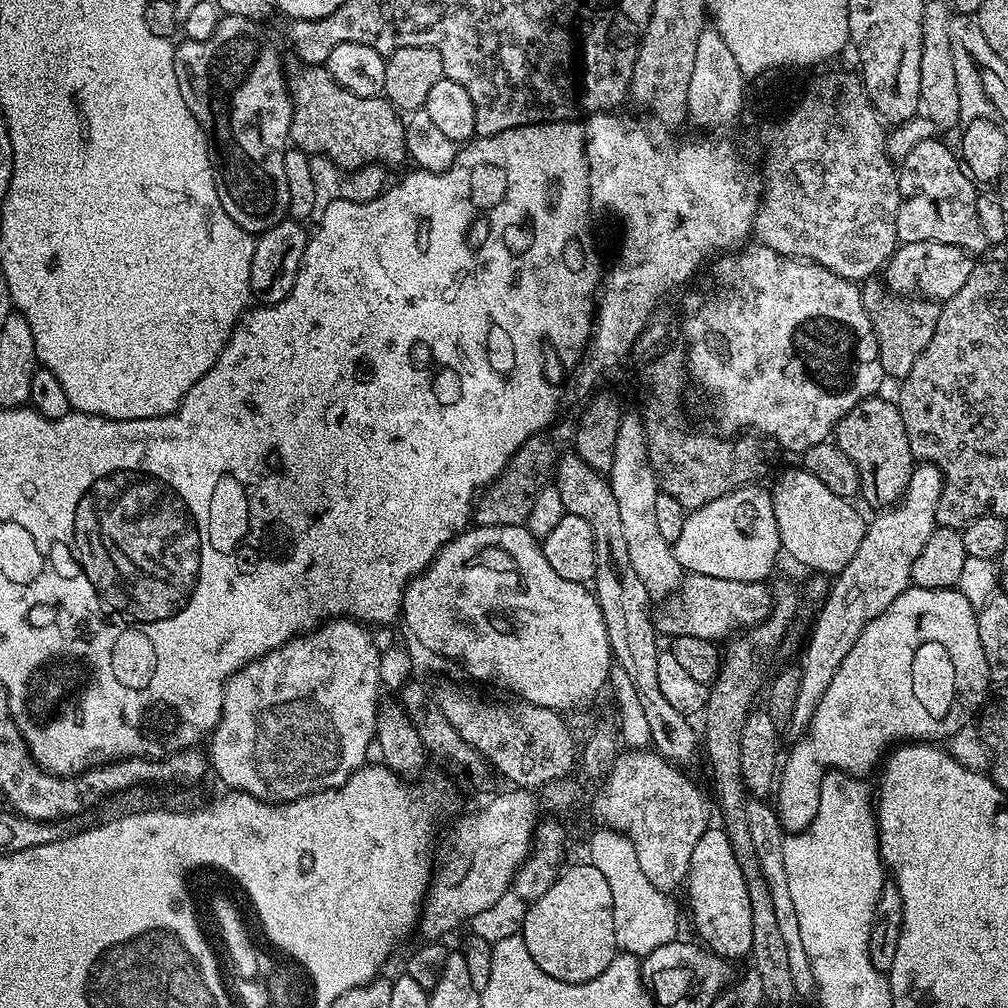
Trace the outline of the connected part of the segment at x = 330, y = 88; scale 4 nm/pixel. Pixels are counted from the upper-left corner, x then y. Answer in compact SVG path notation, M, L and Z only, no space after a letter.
M303 66L287 77L292 97L291 143L311 156L328 156L347 169L377 163L383 166L406 160L405 121L383 95L359 96L346 90L324 66Z

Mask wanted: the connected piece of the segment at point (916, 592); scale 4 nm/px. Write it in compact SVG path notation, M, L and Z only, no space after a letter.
M910 586L898 594L892 605L878 614L866 630L862 630L858 642L850 646L850 654L842 658L834 678L830 678L830 686L826 686L826 694L822 694L811 722L797 739L801 740L789 750L785 760L783 757L778 787L774 792L774 807L785 833L808 828L816 817L820 783L824 781L826 770L864 778L867 772L875 770L876 763L878 768L893 746L901 742L943 741L961 731L981 711L989 695L990 681L986 654L982 654L982 638L978 638L977 615L978 612L956 588L926 590Z

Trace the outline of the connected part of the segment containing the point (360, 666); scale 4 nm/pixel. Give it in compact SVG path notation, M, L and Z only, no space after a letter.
M332 618L321 623L315 630L307 634L293 636L287 640L281 648L275 648L272 652L265 652L258 662L248 664L234 673L224 686L224 701L222 702L222 714L210 737L210 768L225 785L228 790L245 792L254 798L265 802L283 802L296 800L299 796L306 796L310 792L323 792L325 788L338 788L344 784L354 772L365 767L369 759L368 747L373 747L376 734L376 713L378 701L381 699L380 688L380 658L381 649L376 649L369 629L363 623L351 618Z

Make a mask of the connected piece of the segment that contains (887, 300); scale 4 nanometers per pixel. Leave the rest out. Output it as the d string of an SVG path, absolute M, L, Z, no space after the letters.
M876 278L863 281L864 309L873 322L878 321L875 325L876 341L884 375L888 378L893 376L896 382L900 382L910 374L914 362L918 362L918 354L922 354L930 338L934 338L934 326L938 322L941 305L927 298L893 298L888 294L880 300L882 284L878 281Z

